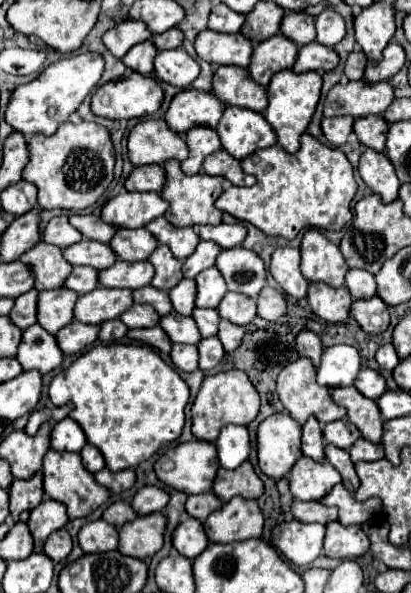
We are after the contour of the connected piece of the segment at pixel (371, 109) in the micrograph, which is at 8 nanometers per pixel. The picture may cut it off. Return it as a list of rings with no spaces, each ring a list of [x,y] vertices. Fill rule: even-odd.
[[[342,81],[334,85],[324,101],[324,115],[382,115],[394,101],[394,87],[388,81],[366,83],[366,81]]]

